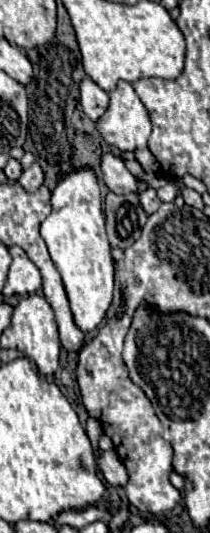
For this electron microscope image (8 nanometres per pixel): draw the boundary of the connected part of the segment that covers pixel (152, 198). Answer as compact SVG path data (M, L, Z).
M150 187L150 189L146 189L144 193L140 193L140 203L142 203L144 211L146 211L148 215L152 215L154 211L158 211L158 207L160 207L162 201L156 197L156 191Z

